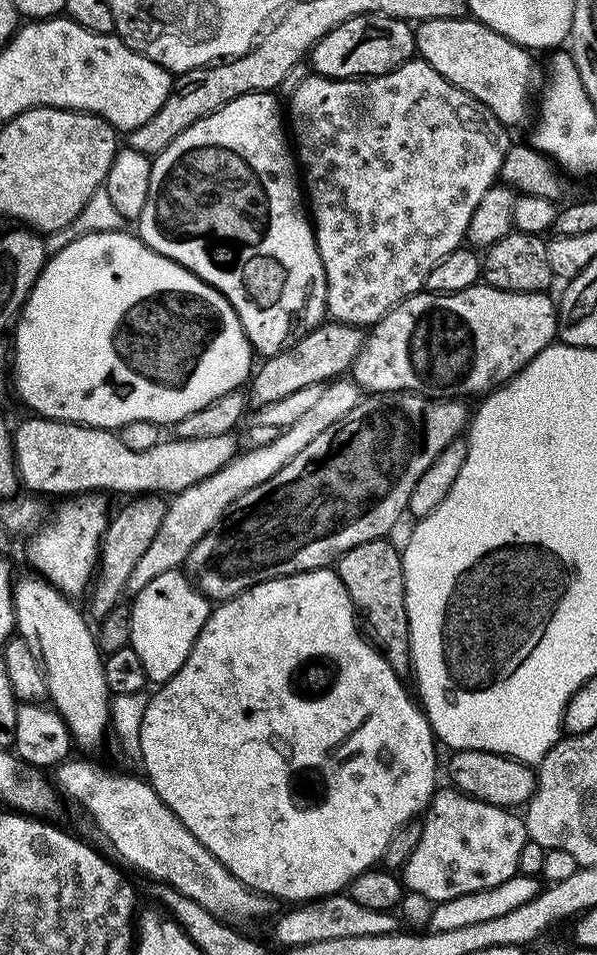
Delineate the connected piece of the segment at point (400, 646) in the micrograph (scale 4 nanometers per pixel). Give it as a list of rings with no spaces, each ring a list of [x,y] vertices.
[[[388,538],[371,540],[346,550],[336,561],[334,571],[342,578],[342,586],[346,586],[367,639],[404,678],[412,672],[412,647],[404,601],[404,561],[401,549],[395,548],[390,541]]]

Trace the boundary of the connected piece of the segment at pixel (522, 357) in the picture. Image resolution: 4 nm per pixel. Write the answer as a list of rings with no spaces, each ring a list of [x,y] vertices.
[[[478,283],[472,288],[458,290],[450,294],[441,292],[429,292],[421,290],[415,292],[410,298],[406,298],[394,310],[379,320],[377,324],[371,325],[367,333],[362,350],[358,358],[352,363],[350,369],[351,379],[360,385],[361,389],[368,394],[383,394],[386,392],[416,392],[419,396],[432,396],[436,400],[451,400],[453,398],[469,398],[468,396],[483,397],[485,394],[497,389],[502,384],[508,383],[512,377],[519,374],[533,358],[542,350],[546,350],[548,345],[553,343],[558,336],[558,304],[555,299],[551,300],[548,292],[507,292],[491,288],[489,284]]]

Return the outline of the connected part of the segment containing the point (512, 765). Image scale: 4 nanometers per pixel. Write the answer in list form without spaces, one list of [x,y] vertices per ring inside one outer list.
[[[462,748],[451,753],[448,760],[448,776],[451,787],[465,792],[468,796],[478,798],[482,802],[490,802],[499,808],[516,810],[527,805],[536,792],[536,768],[516,760],[512,756],[503,756],[497,752]]]

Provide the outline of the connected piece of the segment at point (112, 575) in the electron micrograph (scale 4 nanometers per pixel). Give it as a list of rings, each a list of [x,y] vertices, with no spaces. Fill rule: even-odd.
[[[140,498],[140,500],[115,513],[109,523],[107,534],[104,535],[100,546],[100,562],[96,565],[96,574],[87,593],[87,611],[93,612],[96,618],[104,616],[110,609],[121,603],[122,597],[128,589],[130,574],[134,566],[138,566],[138,558],[146,554],[150,542],[154,542],[154,534],[158,534],[158,526],[162,526],[162,518],[166,507],[165,501],[160,498]]]

